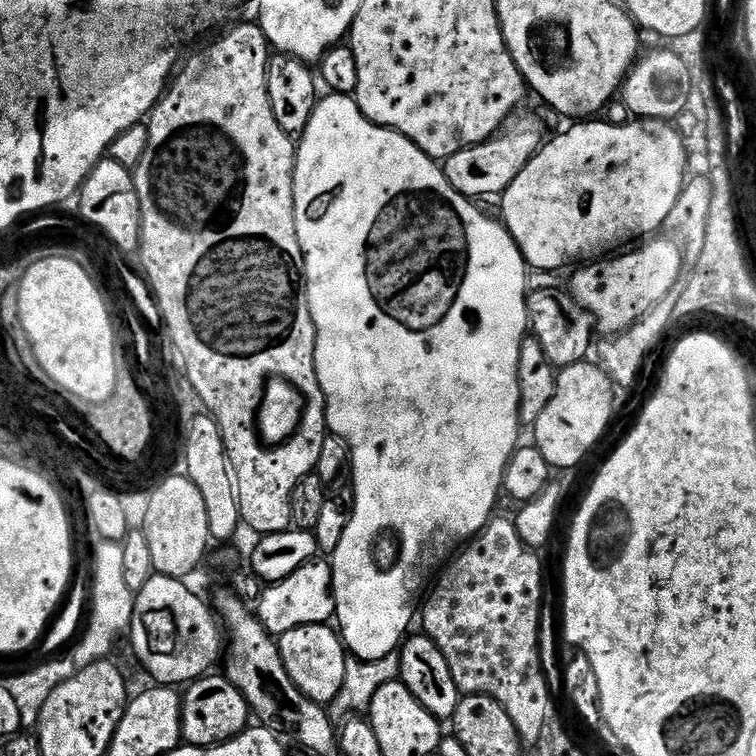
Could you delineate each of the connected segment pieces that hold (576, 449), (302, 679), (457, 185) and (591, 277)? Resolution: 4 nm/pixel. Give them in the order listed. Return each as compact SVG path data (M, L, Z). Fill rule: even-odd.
M588 363L571 364L568 368L559 369L554 398L550 398L546 410L542 410L542 414L534 426L534 432L536 432L534 447L542 453L546 462L556 470L558 468L572 468L575 464L582 463L584 455L603 438L604 431L607 430L608 423L612 420L613 382L598 363Z
M328 624L298 626L294 630L286 630L286 634L278 637L278 643L286 674L290 674L294 686L298 686L298 690L315 704L331 705L338 690L342 690L342 678L346 674L348 661L339 631Z
M523 112L509 118L504 127L486 142L476 144L472 148L463 148L449 160L443 161L444 176L450 182L450 186L458 190L458 194L469 198L499 197L508 189L510 182L518 178L518 174L528 165L530 158L534 158L534 154L546 140L544 124L538 117Z
M652 238L633 247L628 250L633 252L625 256L600 258L573 271L577 272L573 274L570 285L572 296L592 316L595 331L601 337L617 336L626 331L677 291L682 280L680 271L686 268L685 253L681 245L672 240L656 239L660 238Z

